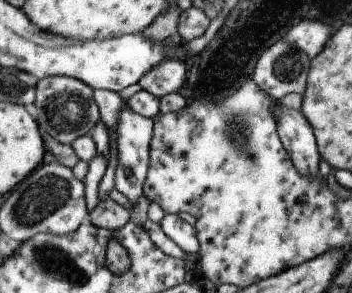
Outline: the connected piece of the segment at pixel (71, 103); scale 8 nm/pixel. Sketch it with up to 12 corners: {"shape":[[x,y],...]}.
{"shape":[[65,75],[37,80],[38,130],[61,145],[99,118],[92,89]]}

